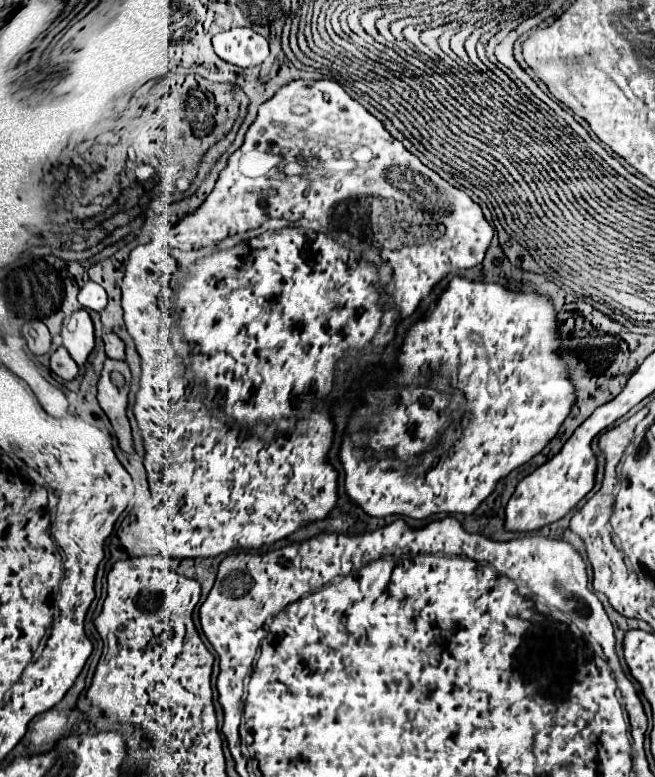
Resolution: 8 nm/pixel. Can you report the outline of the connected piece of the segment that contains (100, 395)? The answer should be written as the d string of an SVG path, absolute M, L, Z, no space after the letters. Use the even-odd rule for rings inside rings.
M105 360L99 384L97 384L97 402L111 420L113 432L119 440L119 448L125 456L133 454L131 426L127 420L127 394L129 394L129 368L121 360Z

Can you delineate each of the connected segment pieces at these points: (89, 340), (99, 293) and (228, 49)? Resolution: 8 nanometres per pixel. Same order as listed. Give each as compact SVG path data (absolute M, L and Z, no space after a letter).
M77 310L63 322L61 328L63 346L67 348L69 356L77 362L77 366L83 366L87 362L89 352L93 350L93 322L87 310Z
M93 280L85 282L85 286L79 290L79 304L81 304L83 308L101 312L101 310L107 306L107 294L105 294L103 286L99 286L99 284L93 282Z
M231 28L213 36L213 48L219 58L235 66L255 66L267 58L267 40L251 28Z

